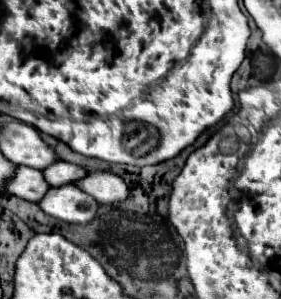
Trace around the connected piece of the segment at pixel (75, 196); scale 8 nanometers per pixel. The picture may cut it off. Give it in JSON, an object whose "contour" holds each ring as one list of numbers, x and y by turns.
{"contour":[[74,185,52,187,46,193,46,199,42,199,38,205,48,215,74,225,90,223,96,217,100,207,92,195,84,193,80,187,74,187]]}

